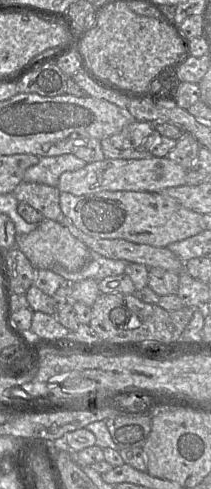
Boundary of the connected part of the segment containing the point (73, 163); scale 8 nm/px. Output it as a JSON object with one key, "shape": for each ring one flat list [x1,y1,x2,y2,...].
{"shape":[[73,154,41,157,39,162,29,167,23,176,24,182,33,182,57,187,59,177,66,171,76,171,87,163]]}

